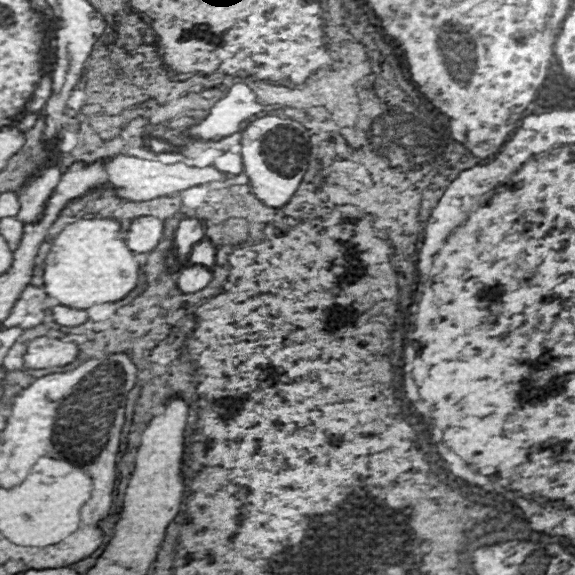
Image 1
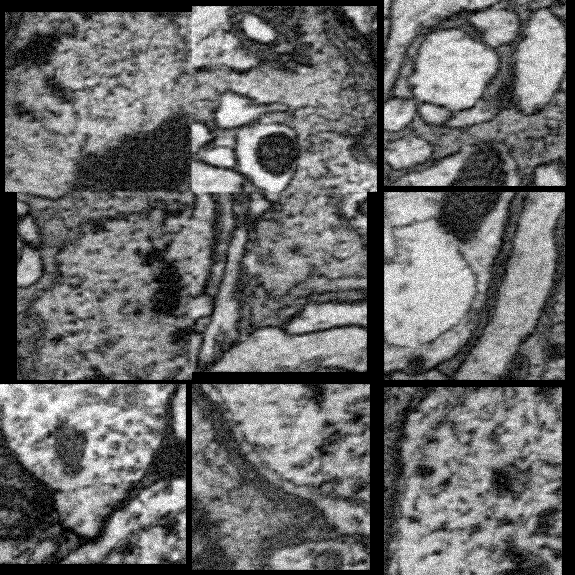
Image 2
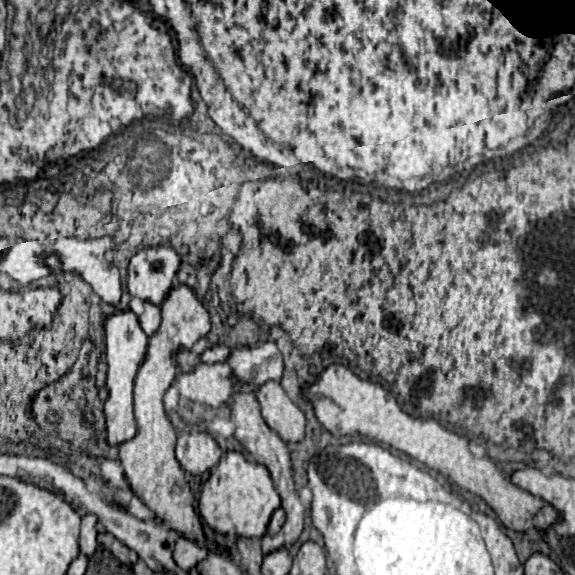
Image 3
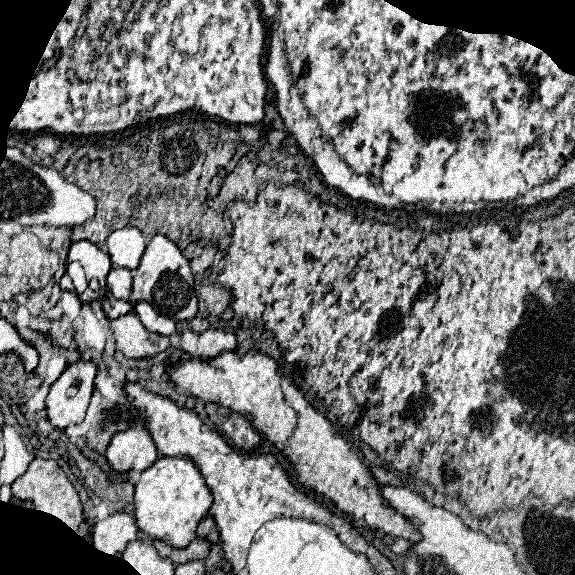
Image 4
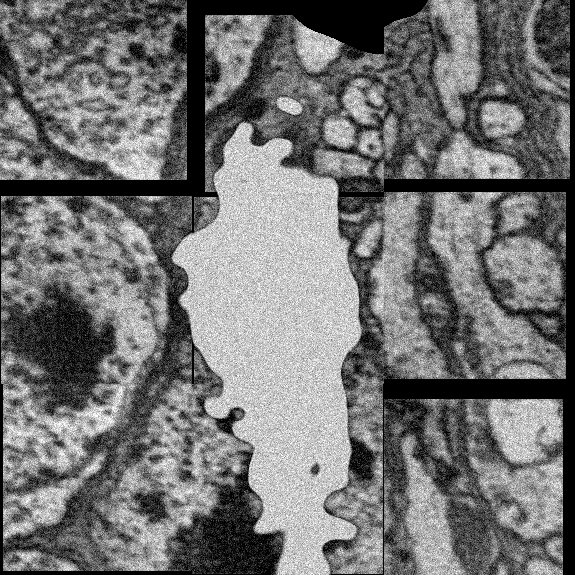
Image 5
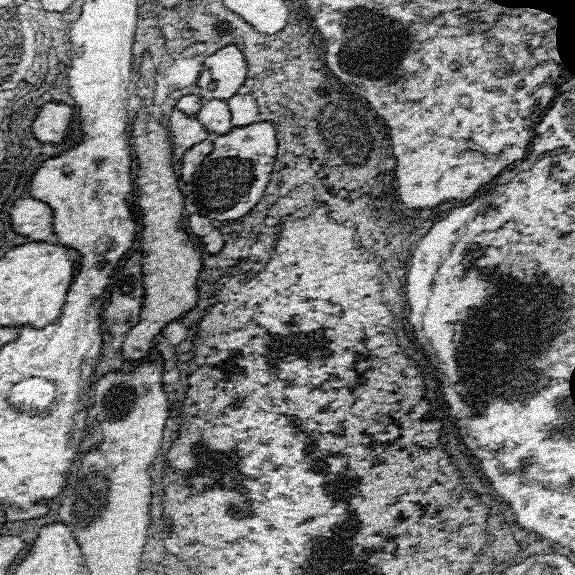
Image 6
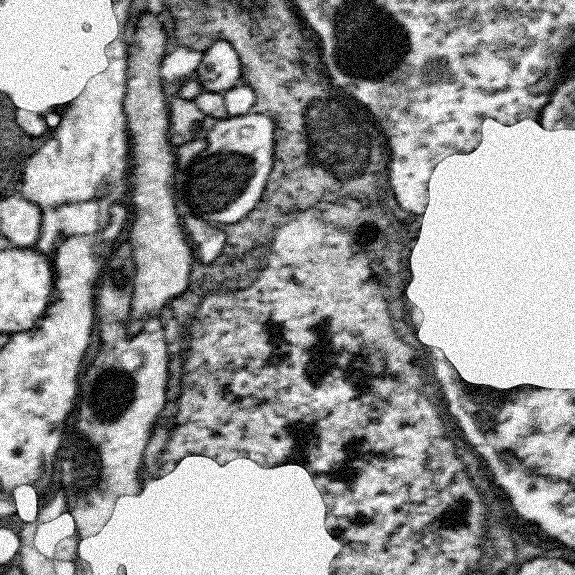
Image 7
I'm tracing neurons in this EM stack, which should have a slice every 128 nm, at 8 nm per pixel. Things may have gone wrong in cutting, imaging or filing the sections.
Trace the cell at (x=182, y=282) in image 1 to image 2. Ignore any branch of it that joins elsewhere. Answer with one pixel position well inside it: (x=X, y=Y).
(x=29, y=268)

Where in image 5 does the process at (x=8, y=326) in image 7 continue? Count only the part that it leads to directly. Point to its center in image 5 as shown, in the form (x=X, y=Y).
(x=524, y=272)

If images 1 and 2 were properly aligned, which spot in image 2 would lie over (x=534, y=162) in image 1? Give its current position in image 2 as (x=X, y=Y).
(x=144, y=534)

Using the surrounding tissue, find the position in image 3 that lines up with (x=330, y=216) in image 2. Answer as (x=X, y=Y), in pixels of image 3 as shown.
(x=28, y=364)

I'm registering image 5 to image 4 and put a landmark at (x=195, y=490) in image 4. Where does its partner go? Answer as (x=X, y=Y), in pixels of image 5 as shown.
(x=499, y=287)

